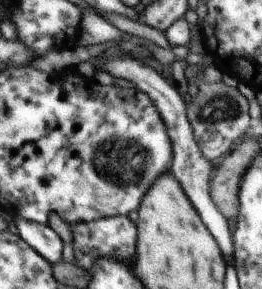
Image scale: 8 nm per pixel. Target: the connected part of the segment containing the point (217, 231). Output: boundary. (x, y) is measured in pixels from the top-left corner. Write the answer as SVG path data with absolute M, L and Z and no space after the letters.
M102 57L97 60L97 71L108 72L114 77L125 78L130 80L140 89L145 92L156 105L162 120L165 122L168 134L170 135L172 148L172 164L170 172L176 176L176 180L180 182L180 186L184 188L186 196L192 200L194 208L198 210L202 222L206 224L206 228L210 230L210 234L216 238L222 254L228 265L233 262L233 232L228 229L227 218L216 208L214 201L209 193L211 185L210 174L212 174L213 164L207 161L198 148L198 143L195 141L192 125L187 117L187 105L184 103L180 93L176 89L176 85L172 84L169 79L160 75L153 67L150 67L140 59L132 57Z

